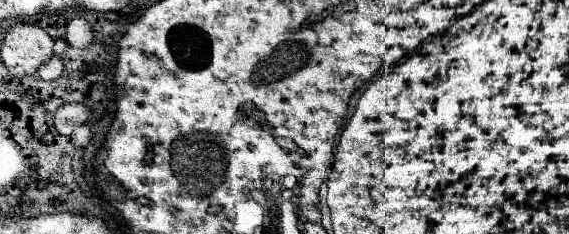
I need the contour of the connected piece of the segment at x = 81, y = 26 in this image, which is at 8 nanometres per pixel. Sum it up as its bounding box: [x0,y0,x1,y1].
[66,18,92,46]

